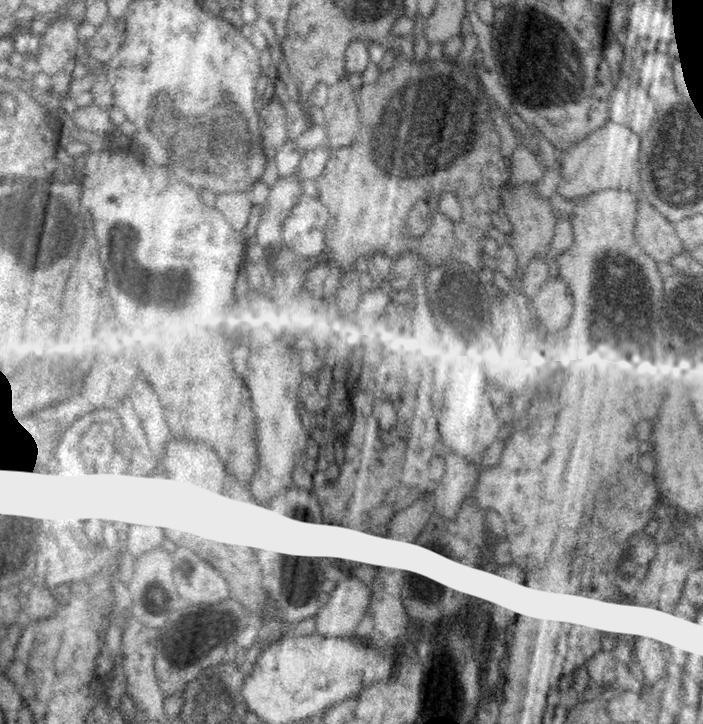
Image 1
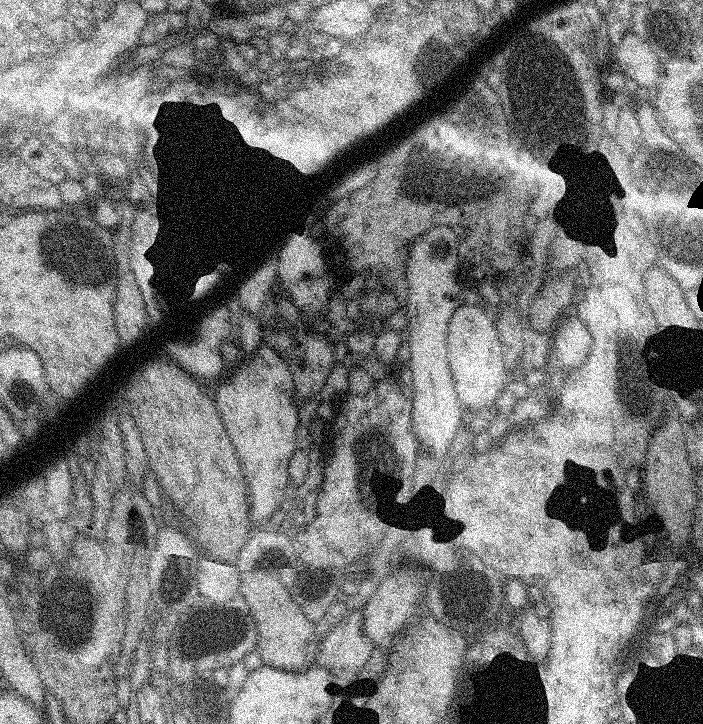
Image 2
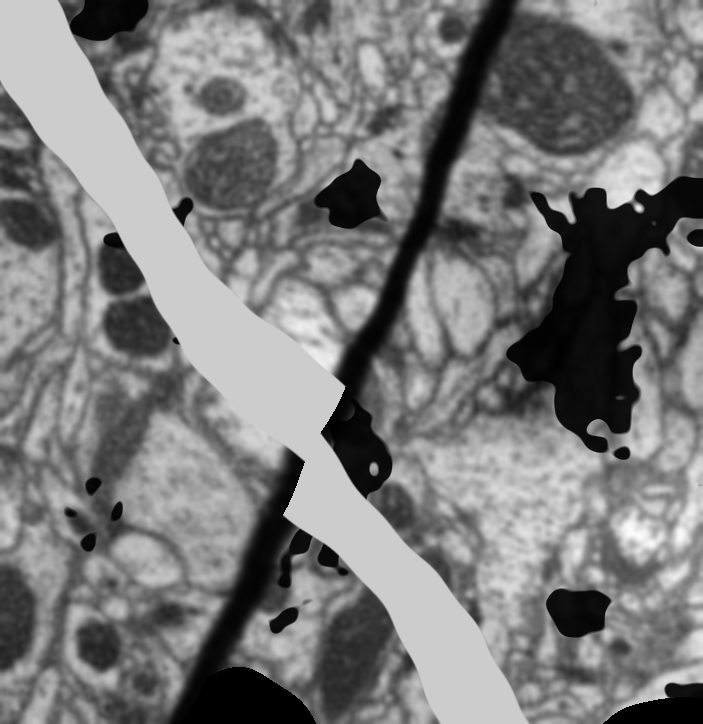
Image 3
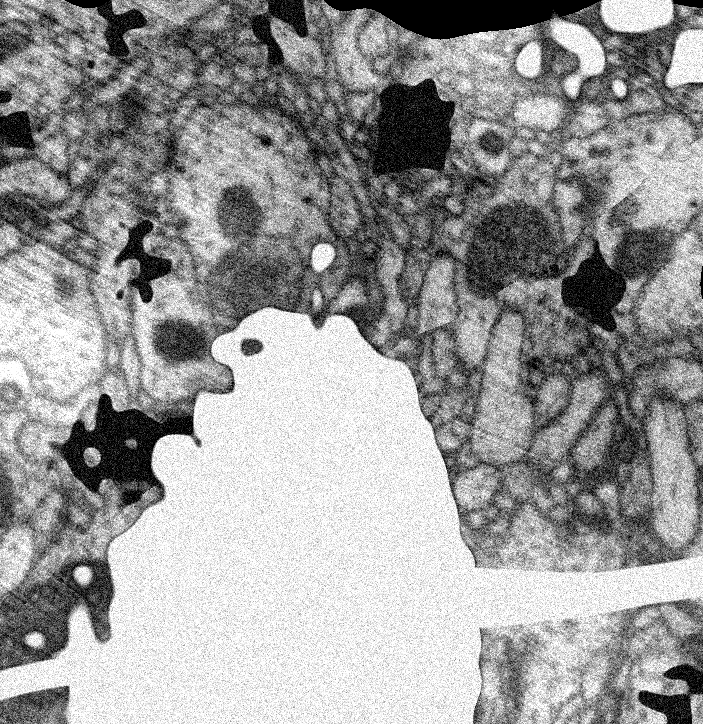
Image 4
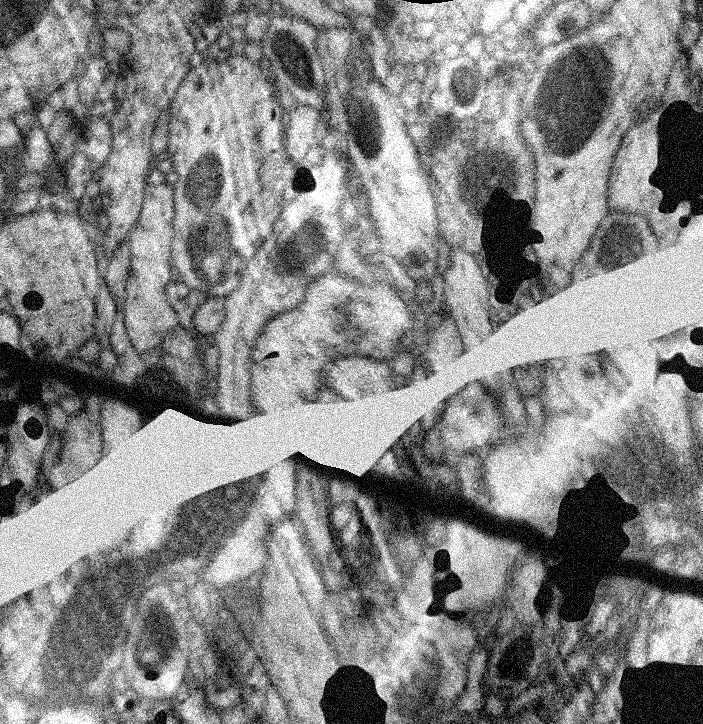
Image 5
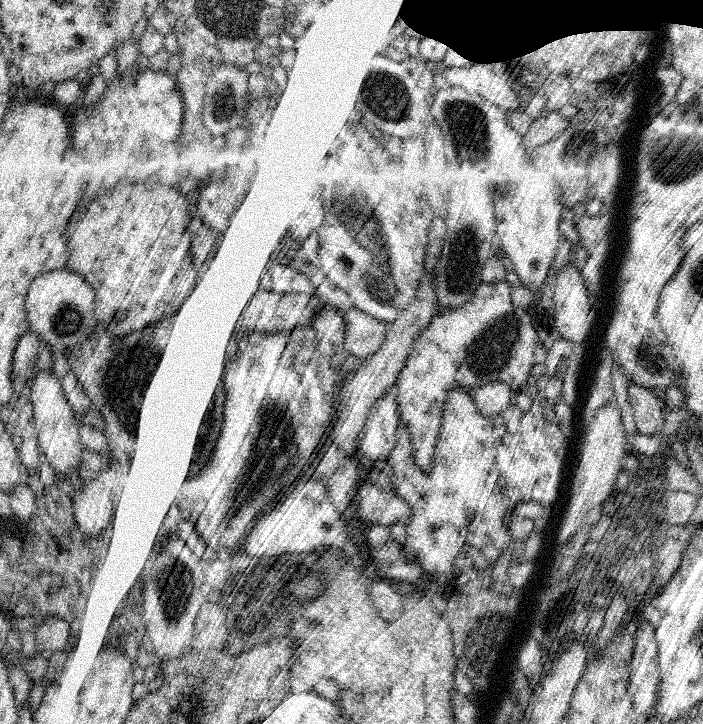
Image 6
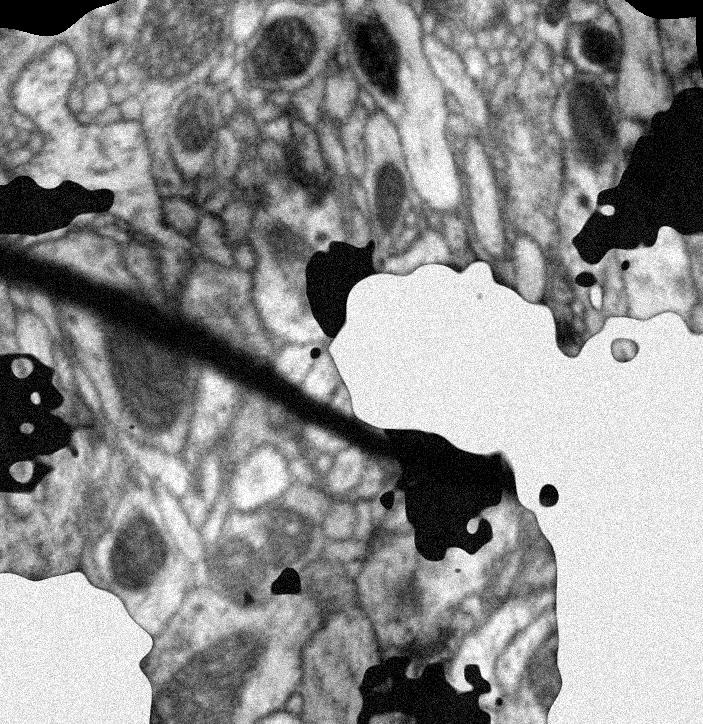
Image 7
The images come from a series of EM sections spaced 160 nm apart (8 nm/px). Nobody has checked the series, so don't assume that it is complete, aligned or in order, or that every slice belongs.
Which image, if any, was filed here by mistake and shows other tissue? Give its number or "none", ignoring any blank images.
none

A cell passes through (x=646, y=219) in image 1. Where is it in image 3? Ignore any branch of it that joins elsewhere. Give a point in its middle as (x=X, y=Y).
(x=667, y=290)

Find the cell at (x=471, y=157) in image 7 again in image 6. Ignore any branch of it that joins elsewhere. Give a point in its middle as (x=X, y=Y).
(x=573, y=312)

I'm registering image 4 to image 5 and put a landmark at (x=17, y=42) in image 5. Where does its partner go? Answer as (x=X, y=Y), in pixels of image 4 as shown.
(x=11, y=71)

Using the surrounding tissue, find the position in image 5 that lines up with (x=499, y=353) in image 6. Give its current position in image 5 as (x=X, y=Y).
(x=377, y=328)

